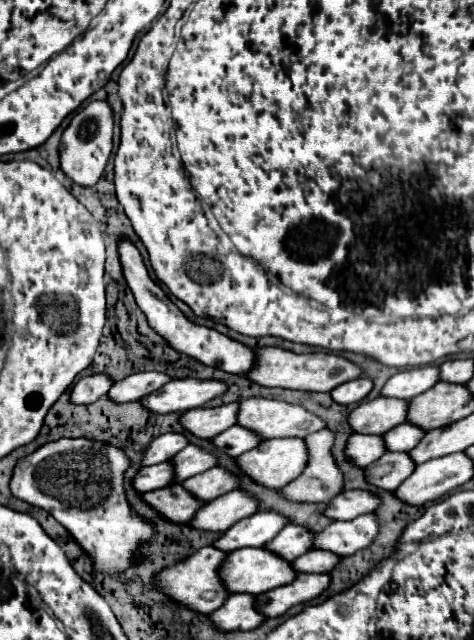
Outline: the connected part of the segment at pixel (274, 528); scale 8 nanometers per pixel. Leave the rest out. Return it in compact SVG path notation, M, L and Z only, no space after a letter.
M256 512L226 530L212 546L224 550L226 554L238 548L262 548L286 524L288 520L276 512Z

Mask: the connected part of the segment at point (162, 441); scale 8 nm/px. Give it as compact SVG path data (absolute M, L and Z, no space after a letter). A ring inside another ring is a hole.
M162 434L156 440L152 440L142 456L142 466L152 466L152 464L160 464L160 462L168 462L176 452L180 452L184 446L188 444L184 434Z

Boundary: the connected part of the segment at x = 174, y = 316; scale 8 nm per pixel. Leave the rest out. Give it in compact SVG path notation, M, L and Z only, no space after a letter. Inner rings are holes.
M120 238L118 240L118 254L120 254L120 264L122 264L122 272L124 272L124 278L136 298L136 304L142 308L142 312L146 314L148 318L148 324L162 336L168 340L168 344L172 348L176 348L178 352L182 354L188 354L196 360L200 360L202 364L206 366L214 366L214 368L220 368L224 372L230 372L230 374L244 374L248 370L252 370L256 356L252 352L252 348L236 342L236 340L230 340L228 336L216 332L216 330L210 330L210 328L204 328L204 326L196 326L192 324L170 300L168 296L162 292L162 288L150 278L144 262L142 262L142 256L140 252L136 250L136 246L128 240L128 238Z

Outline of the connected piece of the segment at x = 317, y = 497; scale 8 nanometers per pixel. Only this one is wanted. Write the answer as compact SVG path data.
M324 428L320 432L314 432L312 436L306 436L304 442L308 448L308 468L304 468L304 472L296 480L280 488L278 494L288 502L326 502L328 504L334 496L342 492L342 474L330 454L334 444L334 434L328 428Z

